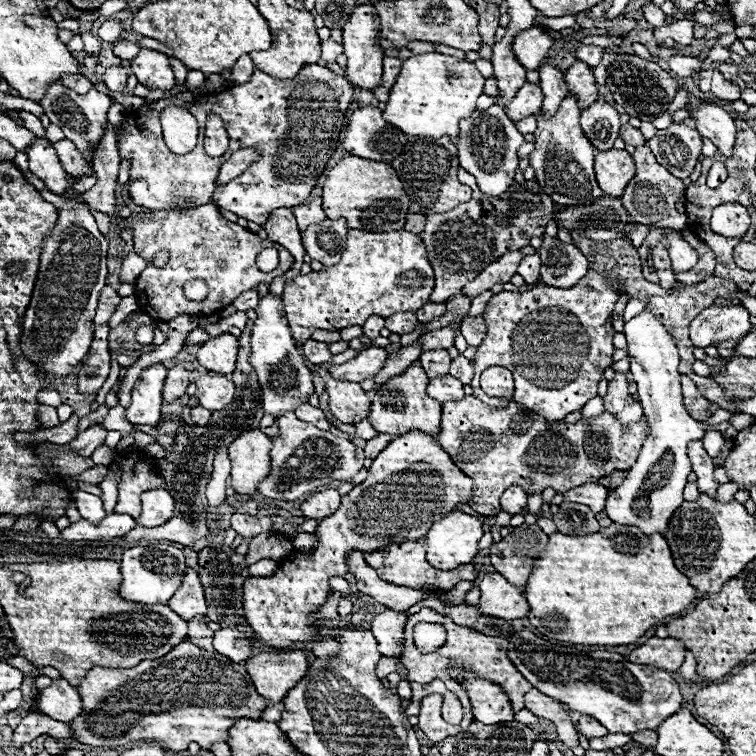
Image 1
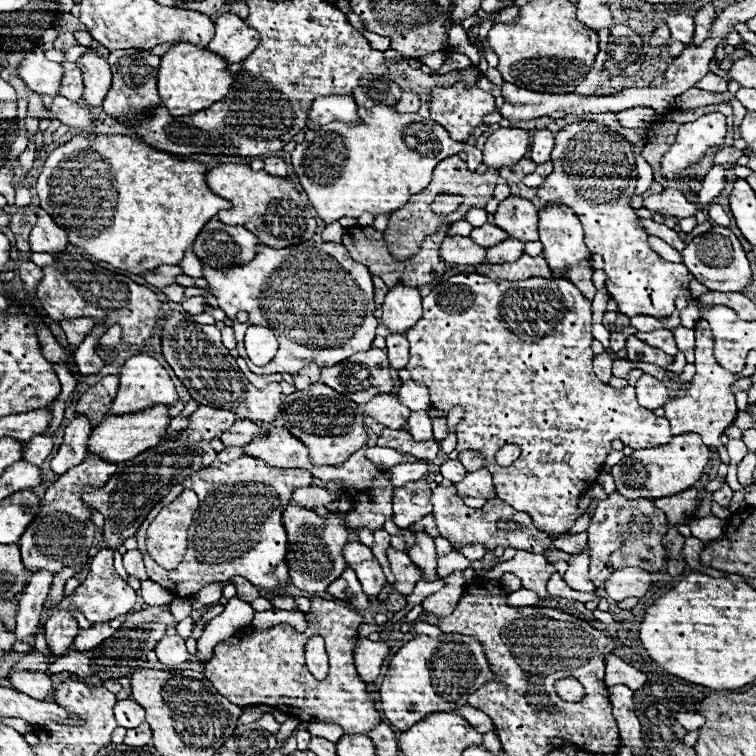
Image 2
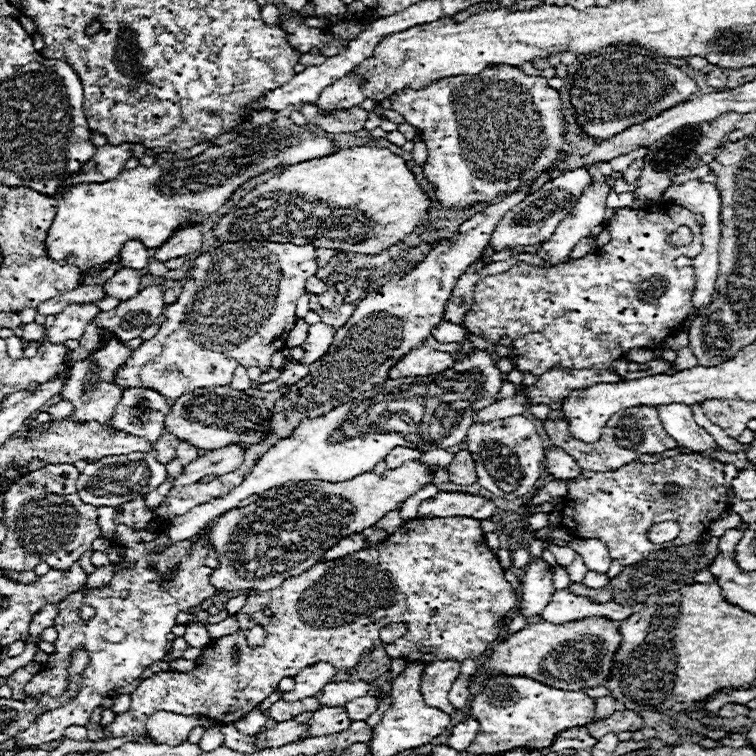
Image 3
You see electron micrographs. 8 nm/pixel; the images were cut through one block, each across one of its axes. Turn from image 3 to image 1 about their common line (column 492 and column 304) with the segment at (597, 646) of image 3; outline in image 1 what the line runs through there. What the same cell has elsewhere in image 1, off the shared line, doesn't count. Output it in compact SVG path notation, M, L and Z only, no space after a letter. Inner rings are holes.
M304 650L262 652L246 662L246 670L260 696L280 702L304 678L308 656Z

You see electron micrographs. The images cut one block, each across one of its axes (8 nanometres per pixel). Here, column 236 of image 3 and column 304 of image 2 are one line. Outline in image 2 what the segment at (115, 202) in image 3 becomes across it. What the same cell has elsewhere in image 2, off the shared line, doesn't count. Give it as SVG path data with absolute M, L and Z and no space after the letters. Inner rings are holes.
M380 104L368 110L358 108L358 116L360 124L332 122L320 126L318 130L306 128L304 140L292 152L292 166L296 170L296 176L300 178L318 216L326 224L340 220L344 216L358 218L362 212L378 216L400 210L412 194L422 192L430 184L432 172L436 164L440 164L440 160L446 160L448 156L456 156L468 150L468 144L452 140L448 130L440 128L440 124L436 124L434 120L422 118L418 114L400 114L394 108Z

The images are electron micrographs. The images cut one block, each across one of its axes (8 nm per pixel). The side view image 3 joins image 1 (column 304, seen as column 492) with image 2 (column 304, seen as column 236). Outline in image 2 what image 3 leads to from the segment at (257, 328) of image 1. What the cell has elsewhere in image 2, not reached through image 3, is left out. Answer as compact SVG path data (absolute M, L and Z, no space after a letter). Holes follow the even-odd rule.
M310 484L308 488L296 488L292 500L298 502L300 506L302 504L322 504L322 506L328 506L330 502L332 504L336 502L336 498L332 498L332 492L328 492L326 488L318 486L318 484Z

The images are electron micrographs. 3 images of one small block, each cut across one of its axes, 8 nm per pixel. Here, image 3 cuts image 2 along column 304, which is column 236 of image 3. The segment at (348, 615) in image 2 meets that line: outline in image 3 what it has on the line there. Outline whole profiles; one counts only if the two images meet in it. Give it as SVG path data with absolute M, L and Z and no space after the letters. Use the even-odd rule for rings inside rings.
M452 516L452 518L416 518L416 520L408 520L408 522L402 524L400 530L396 530L394 534L390 534L388 540L384 540L384 542L372 546L372 548L364 548L364 550L360 550L360 552L346 554L346 556L336 558L336 560L330 560L330 562L320 562L320 564L316 564L314 568L306 570L304 574L294 576L294 578L290 578L290 580L284 580L282 586L278 586L278 588L274 588L274 590L270 590L270 592L250 592L248 598L246 598L246 604L244 604L242 610L236 614L236 616L238 616L240 628L238 628L234 634L216 638L216 640L212 640L208 646L204 646L202 654L196 658L194 670L184 672L184 674L180 674L180 672L158 672L158 674L146 678L146 680L132 692L132 704L130 704L130 708L128 708L126 712L122 712L122 714L116 714L116 720L114 720L112 724L104 726L104 734L106 734L106 736L146 736L146 720L148 720L154 712L160 712L160 710L164 710L164 712L174 712L174 714L178 712L178 714L182 714L182 716L206 716L206 718L210 718L210 720L214 720L214 722L218 722L218 724L232 724L232 722L240 720L244 714L248 714L252 708L256 708L264 698L268 698L268 696L278 688L278 684L280 684L282 678L288 678L288 676L292 678L292 676L296 676L302 668L312 666L312 664L316 664L316 662L328 662L328 664L332 664L336 670L350 670L350 668L358 666L360 656L362 656L366 650L372 650L372 648L376 648L376 646L382 646L390 658L404 658L404 660L418 660L418 662L434 662L434 660L458 660L458 662L462 662L462 660L466 660L466 658L476 660L482 652L488 650L488 644L494 642L494 640L500 636L500 630L504 628L504 624L498 624L498 620L506 618L508 612L516 606L516 602L518 602L518 600L516 600L516 592L514 592L514 588L510 586L510 582L506 582L504 570L502 570L502 566L498 564L498 558L496 558L496 556L490 552L490 548L486 546L486 540L484 540L484 532L482 532L480 520L476 520L476 518L462 518L462 516ZM264 608L270 608L270 610L274 612L274 616L272 616L272 618L270 618L270 616L264 616L264 614L262 614ZM248 614L254 614L254 620L252 620L252 622L248 620ZM256 618L260 618L262 622L258 622ZM274 618L276 618L276 620L274 620ZM392 622L406 622L406 624L408 624L408 630L406 630L406 634L404 634L402 638L398 638L398 640L394 640L394 642L390 642L390 644L384 644L384 642L380 640L380 630L382 630L386 624L392 624ZM254 624L260 624L260 626L264 628L264 632L266 632L266 642L264 642L262 646L258 646L258 648L252 648L252 646L248 646L248 642L246 642L246 632L248 632ZM232 646L238 646L238 648L240 648L240 660L238 660L238 662L232 660Z

